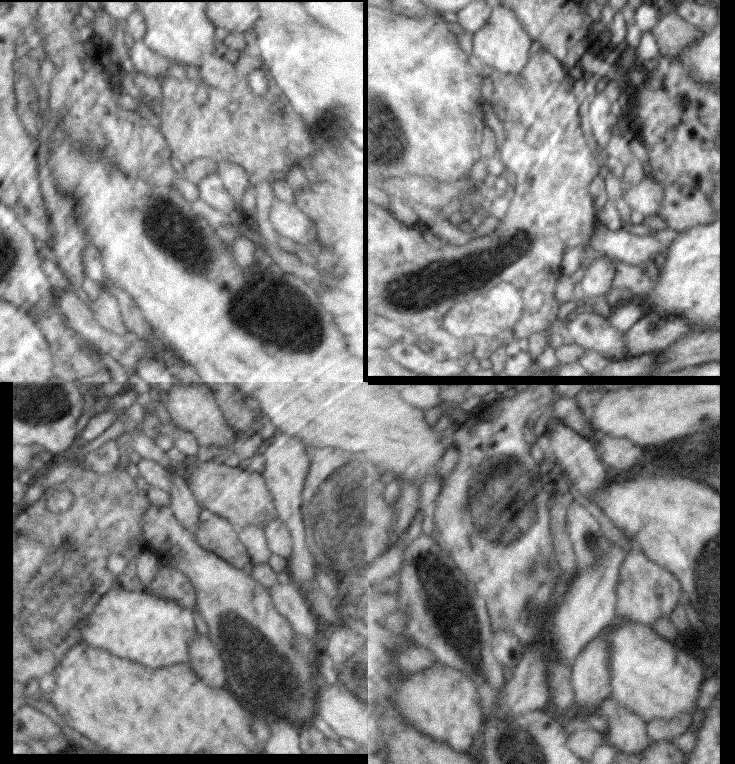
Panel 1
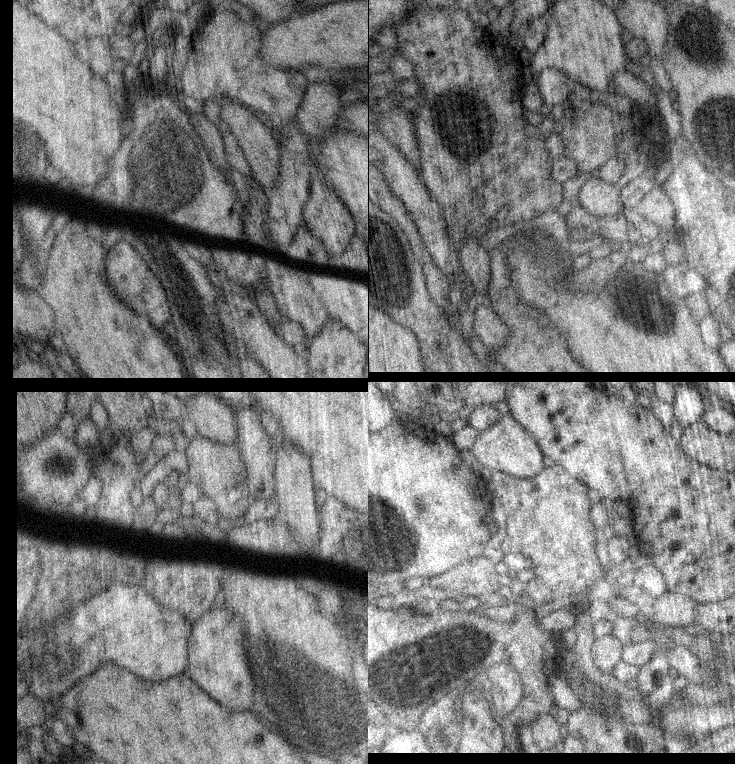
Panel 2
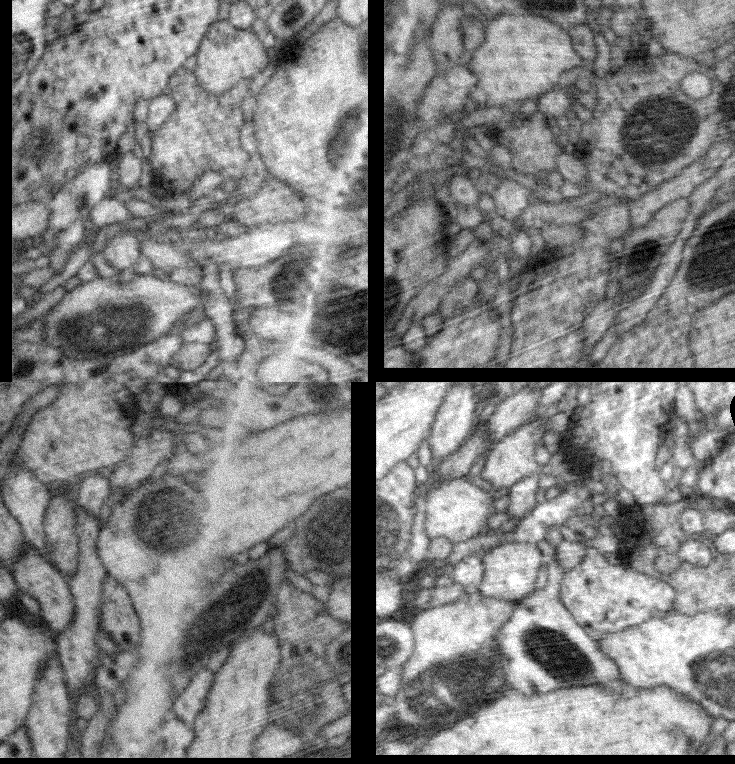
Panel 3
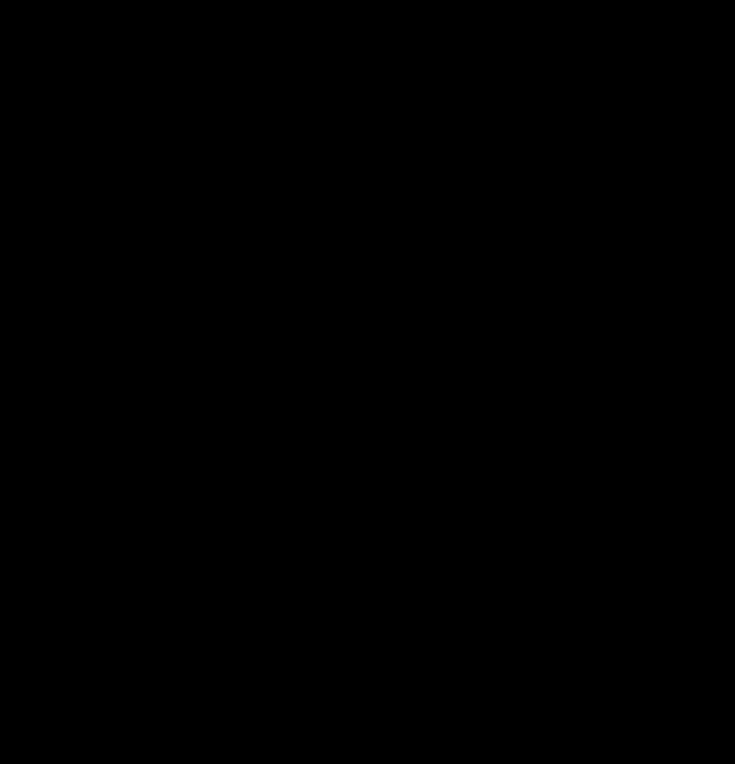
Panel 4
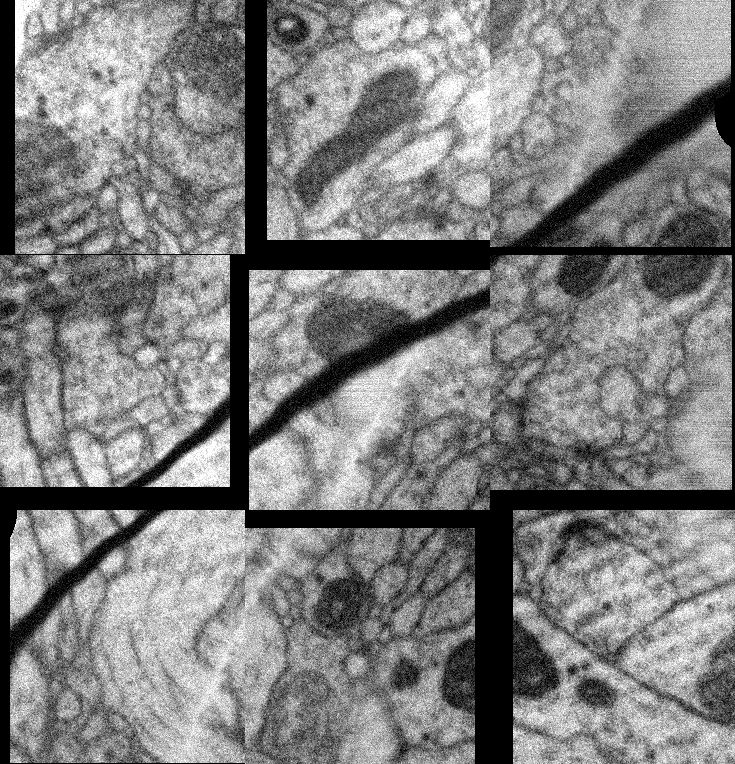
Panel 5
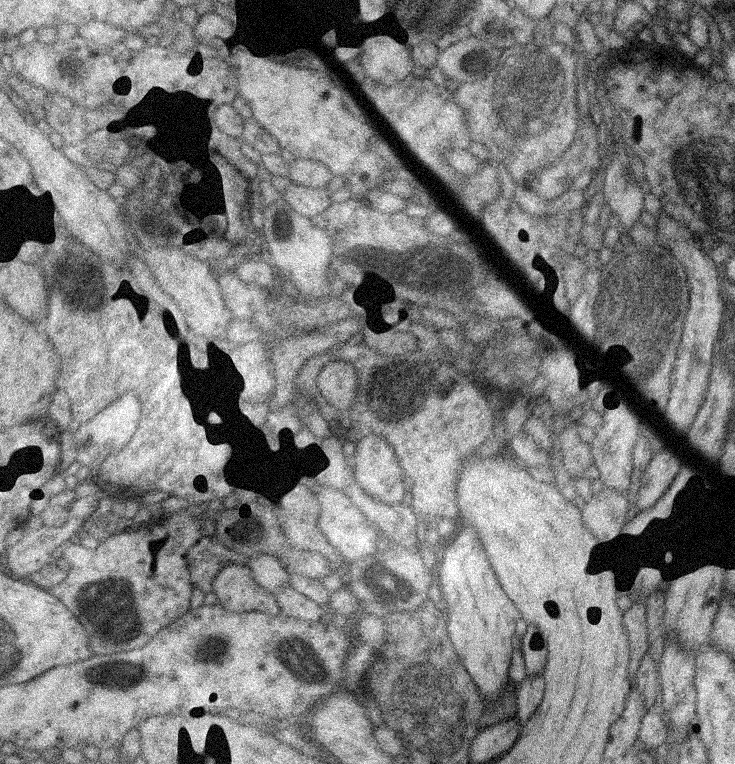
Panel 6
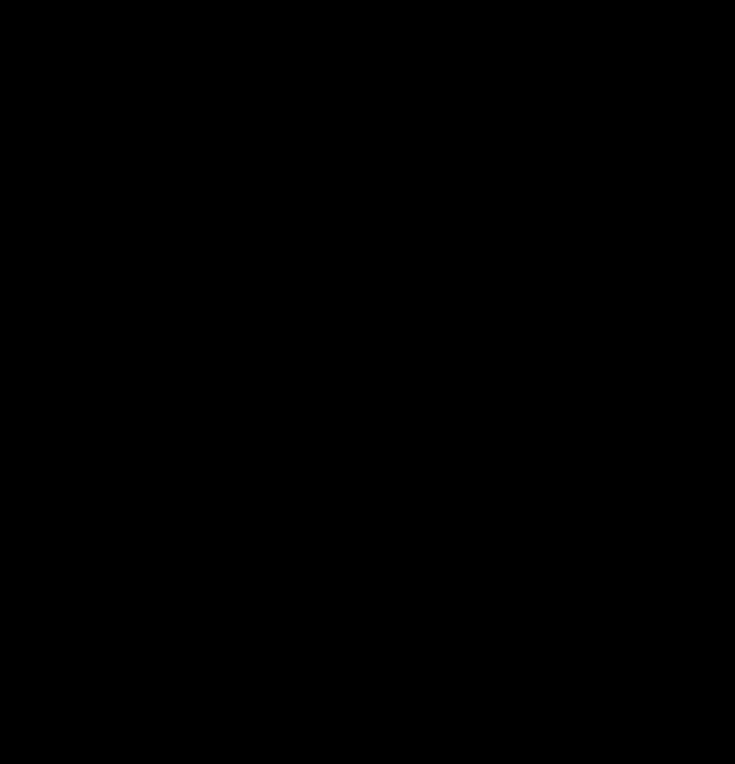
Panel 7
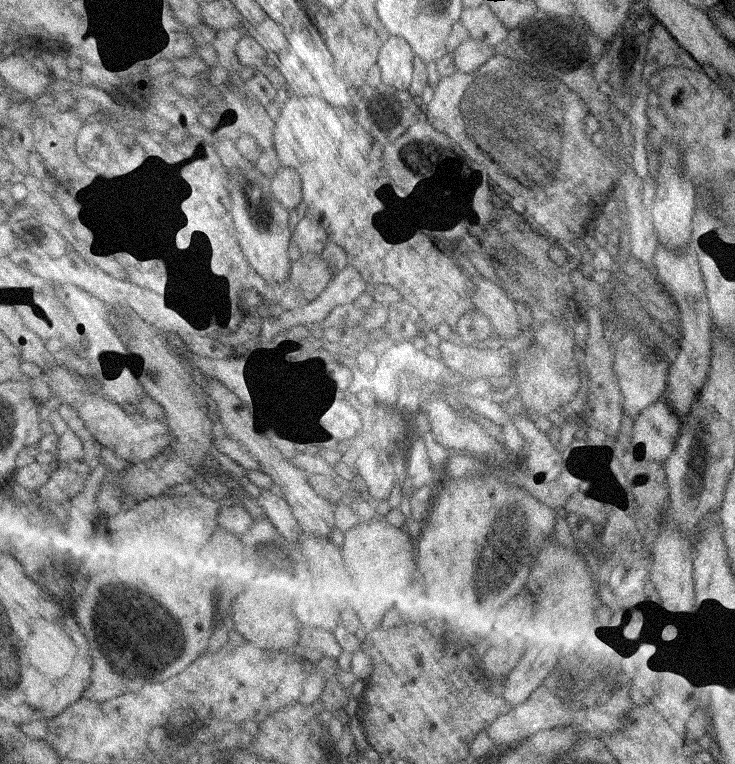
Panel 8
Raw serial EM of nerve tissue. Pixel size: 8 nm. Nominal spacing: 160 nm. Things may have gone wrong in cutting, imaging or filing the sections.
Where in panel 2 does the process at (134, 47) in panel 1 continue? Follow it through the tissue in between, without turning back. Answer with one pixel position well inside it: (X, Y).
(556, 88)

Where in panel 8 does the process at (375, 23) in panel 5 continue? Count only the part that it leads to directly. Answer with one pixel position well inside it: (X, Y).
(396, 61)

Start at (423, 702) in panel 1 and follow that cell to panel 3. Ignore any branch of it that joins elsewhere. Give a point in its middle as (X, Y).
(192, 698)

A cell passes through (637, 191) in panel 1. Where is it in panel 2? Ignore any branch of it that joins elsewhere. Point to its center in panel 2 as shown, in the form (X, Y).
(678, 611)

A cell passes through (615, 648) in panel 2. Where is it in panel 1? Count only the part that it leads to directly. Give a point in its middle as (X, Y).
(600, 278)

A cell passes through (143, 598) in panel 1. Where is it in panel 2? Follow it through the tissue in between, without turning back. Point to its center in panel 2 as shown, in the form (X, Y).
(124, 625)

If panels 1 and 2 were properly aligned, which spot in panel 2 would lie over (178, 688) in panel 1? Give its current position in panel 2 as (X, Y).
(182, 698)

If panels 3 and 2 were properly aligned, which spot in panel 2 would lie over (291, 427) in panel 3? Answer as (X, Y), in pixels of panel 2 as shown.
(69, 52)

